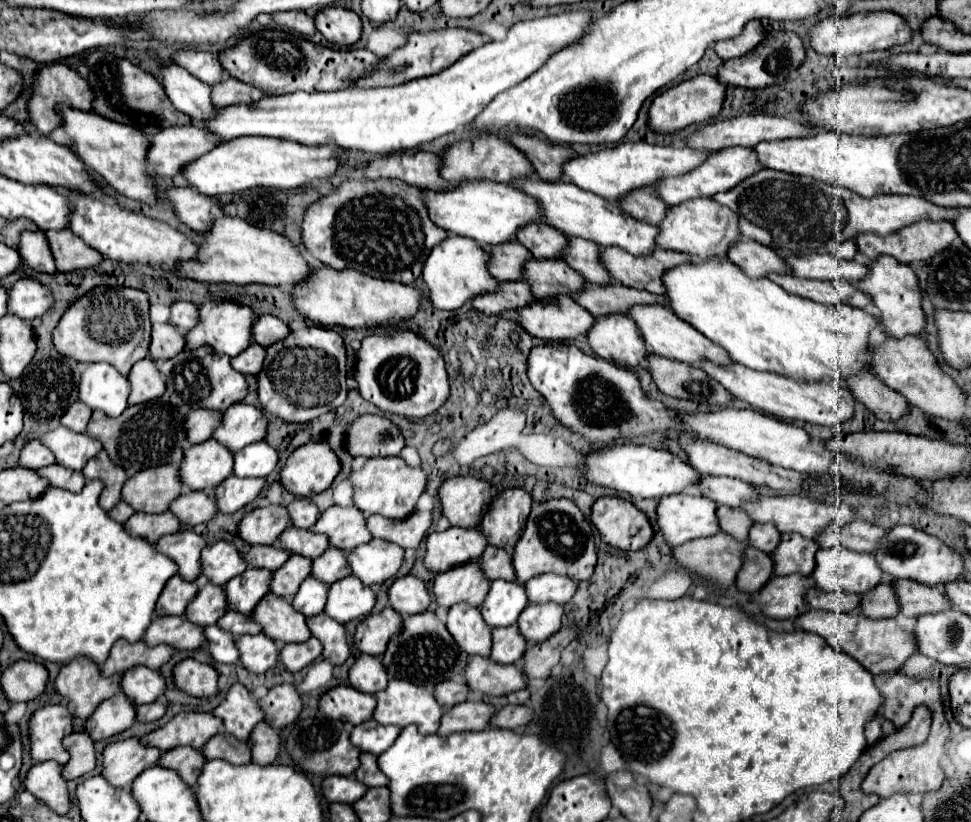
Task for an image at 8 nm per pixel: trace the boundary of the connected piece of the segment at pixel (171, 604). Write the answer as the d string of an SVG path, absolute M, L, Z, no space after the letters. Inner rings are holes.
M172 576L172 580L168 580L166 588L162 590L158 604L156 604L156 614L158 616L182 616L186 612L186 606L190 604L190 600L196 596L198 592L198 584L196 582L186 582L180 576Z

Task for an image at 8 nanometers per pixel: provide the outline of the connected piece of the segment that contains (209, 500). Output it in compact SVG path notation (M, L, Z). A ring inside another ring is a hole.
M204 490L182 494L170 504L170 512L174 512L180 518L180 522L186 526L210 522L218 514L216 496Z

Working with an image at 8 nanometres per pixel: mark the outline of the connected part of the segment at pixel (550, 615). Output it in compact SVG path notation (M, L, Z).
M528 604L520 614L518 628L520 634L530 642L536 644L540 640L550 638L554 632L562 628L564 608L560 604Z

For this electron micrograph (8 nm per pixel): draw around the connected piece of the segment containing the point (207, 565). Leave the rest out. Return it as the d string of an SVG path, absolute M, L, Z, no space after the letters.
M216 542L202 552L202 574L214 584L224 586L228 580L242 574L246 568L248 564L244 564L242 554L230 542Z

